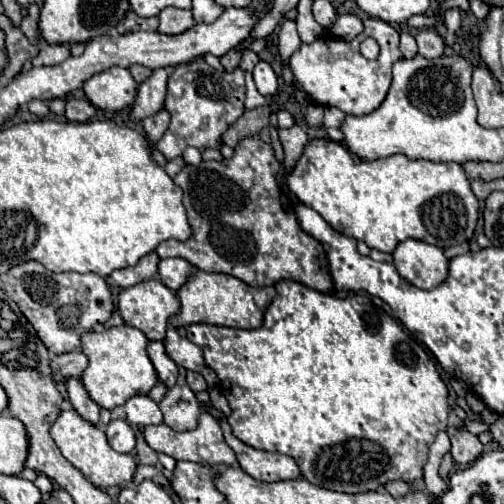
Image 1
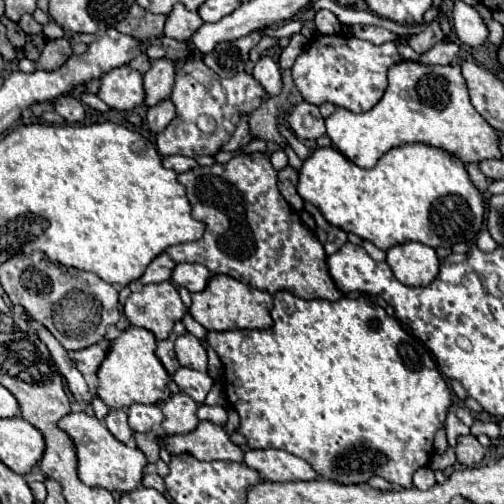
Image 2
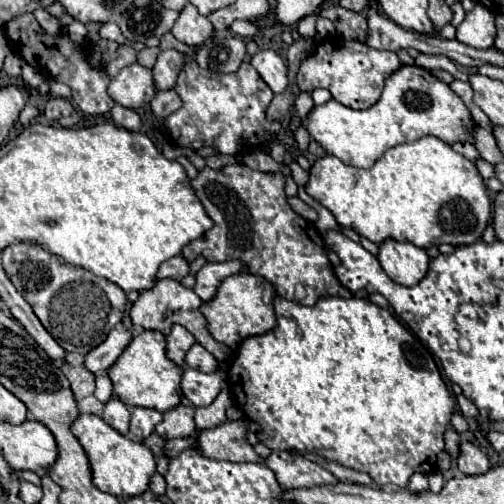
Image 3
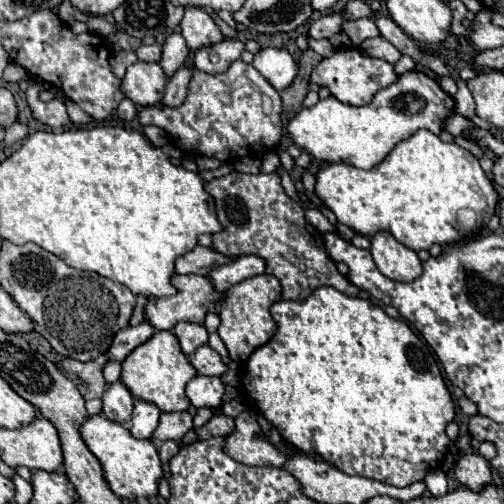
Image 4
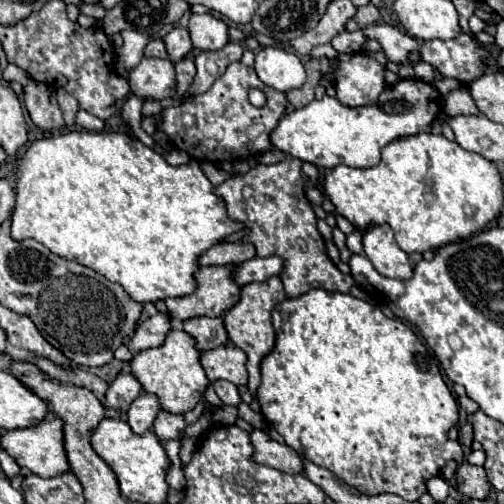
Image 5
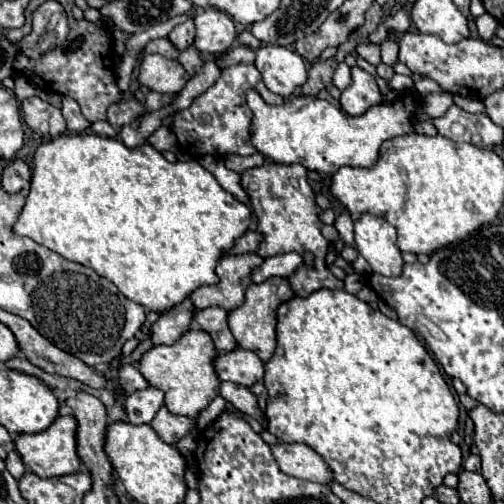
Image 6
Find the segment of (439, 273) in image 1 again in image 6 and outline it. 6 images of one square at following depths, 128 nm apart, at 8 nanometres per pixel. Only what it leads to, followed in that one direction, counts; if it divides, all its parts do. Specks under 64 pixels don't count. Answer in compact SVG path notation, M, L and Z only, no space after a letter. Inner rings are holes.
M364 214L354 222L356 248L370 268L382 276L400 276L404 260L396 246L396 230L384 218Z

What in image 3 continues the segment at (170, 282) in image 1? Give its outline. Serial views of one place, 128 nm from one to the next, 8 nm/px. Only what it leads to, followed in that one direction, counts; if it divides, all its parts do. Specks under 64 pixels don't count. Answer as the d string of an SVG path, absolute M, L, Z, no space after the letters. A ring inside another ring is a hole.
M206 262L198 274L196 274L196 282L194 282L194 292L204 300L208 302L214 294L216 294L216 288L218 284L226 278L226 276L232 276L232 274L238 274L242 272L242 262L218 262L218 264L210 264Z

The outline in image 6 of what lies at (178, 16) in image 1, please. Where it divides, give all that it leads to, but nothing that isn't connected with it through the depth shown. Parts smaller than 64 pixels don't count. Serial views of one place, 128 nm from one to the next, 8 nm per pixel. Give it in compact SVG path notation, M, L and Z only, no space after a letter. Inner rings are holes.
M208 8L200 14L196 14L194 26L196 26L194 48L204 54L222 54L222 52L230 50L230 46L236 38L234 22L230 20L228 14L220 12L216 8Z

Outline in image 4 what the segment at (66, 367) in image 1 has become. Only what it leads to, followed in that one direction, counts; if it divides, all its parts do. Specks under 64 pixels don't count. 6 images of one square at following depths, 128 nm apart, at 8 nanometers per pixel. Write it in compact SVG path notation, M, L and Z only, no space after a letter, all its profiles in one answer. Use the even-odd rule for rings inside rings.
M142 322L140 326L126 326L114 336L114 340L112 340L112 344L104 356L108 360L122 362L136 346L146 342L152 336L152 332L154 332L154 328L146 322Z

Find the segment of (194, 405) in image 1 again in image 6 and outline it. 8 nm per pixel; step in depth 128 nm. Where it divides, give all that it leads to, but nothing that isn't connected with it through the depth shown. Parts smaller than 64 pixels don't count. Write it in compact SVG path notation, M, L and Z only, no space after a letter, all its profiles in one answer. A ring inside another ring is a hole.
M162 406L158 410L158 414L154 416L154 420L150 422L150 426L154 428L154 432L168 444L176 444L192 426L194 426L194 418L186 418L186 416L176 416L172 412L168 412L166 406Z

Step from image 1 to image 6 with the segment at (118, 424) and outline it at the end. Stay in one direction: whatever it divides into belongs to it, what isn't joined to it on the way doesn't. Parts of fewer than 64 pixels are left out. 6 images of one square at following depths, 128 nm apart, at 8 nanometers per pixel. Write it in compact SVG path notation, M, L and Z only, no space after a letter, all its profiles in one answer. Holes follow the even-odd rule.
M134 364L122 366L118 370L118 380L120 380L120 390L124 396L130 396L136 390L148 388L148 382L144 380L144 376L138 372L138 368Z

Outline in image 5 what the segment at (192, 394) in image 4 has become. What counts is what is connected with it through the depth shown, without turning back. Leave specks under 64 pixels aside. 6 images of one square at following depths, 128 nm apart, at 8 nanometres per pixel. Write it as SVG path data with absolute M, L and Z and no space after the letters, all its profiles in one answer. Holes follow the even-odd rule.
M220 380L214 384L214 390L216 394L224 400L224 404L238 404L240 402L240 396L238 396L238 388L232 384L232 382L226 382L226 380Z

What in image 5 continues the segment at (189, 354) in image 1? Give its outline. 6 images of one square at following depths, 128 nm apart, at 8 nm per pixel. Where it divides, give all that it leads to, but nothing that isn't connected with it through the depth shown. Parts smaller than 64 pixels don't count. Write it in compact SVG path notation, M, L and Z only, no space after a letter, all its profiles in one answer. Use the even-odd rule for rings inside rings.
M220 346L208 352L200 354L200 364L210 380L214 384L216 380L228 380L236 386L242 386L248 382L246 372L246 354L234 346Z

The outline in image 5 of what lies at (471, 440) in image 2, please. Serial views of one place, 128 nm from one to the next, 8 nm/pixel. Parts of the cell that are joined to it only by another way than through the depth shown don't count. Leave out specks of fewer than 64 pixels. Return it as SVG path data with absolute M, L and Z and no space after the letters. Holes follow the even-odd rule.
M462 462L458 466L456 486L468 498L486 498L490 492L490 484L488 484L484 466L474 466L470 462Z

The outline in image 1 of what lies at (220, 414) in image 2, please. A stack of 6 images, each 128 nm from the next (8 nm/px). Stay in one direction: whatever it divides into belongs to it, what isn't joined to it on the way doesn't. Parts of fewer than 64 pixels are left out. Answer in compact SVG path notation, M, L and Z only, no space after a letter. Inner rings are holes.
M226 418L220 420L220 428L224 432L226 444L236 452L240 468L246 474L250 474L252 478L256 478L260 482L276 482L276 480L300 478L300 470L298 470L296 462L290 456L276 454L276 452L264 452L264 450L256 450L252 446L246 446L244 442L240 442L232 434Z

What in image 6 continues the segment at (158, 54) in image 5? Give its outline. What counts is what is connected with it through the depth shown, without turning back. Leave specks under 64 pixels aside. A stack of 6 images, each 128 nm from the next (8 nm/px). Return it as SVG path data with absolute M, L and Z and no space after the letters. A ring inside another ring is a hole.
M168 38L152 40L150 44L146 44L144 52L146 52L146 54L162 54L162 56L168 56L168 58L178 58L178 50L170 44Z

